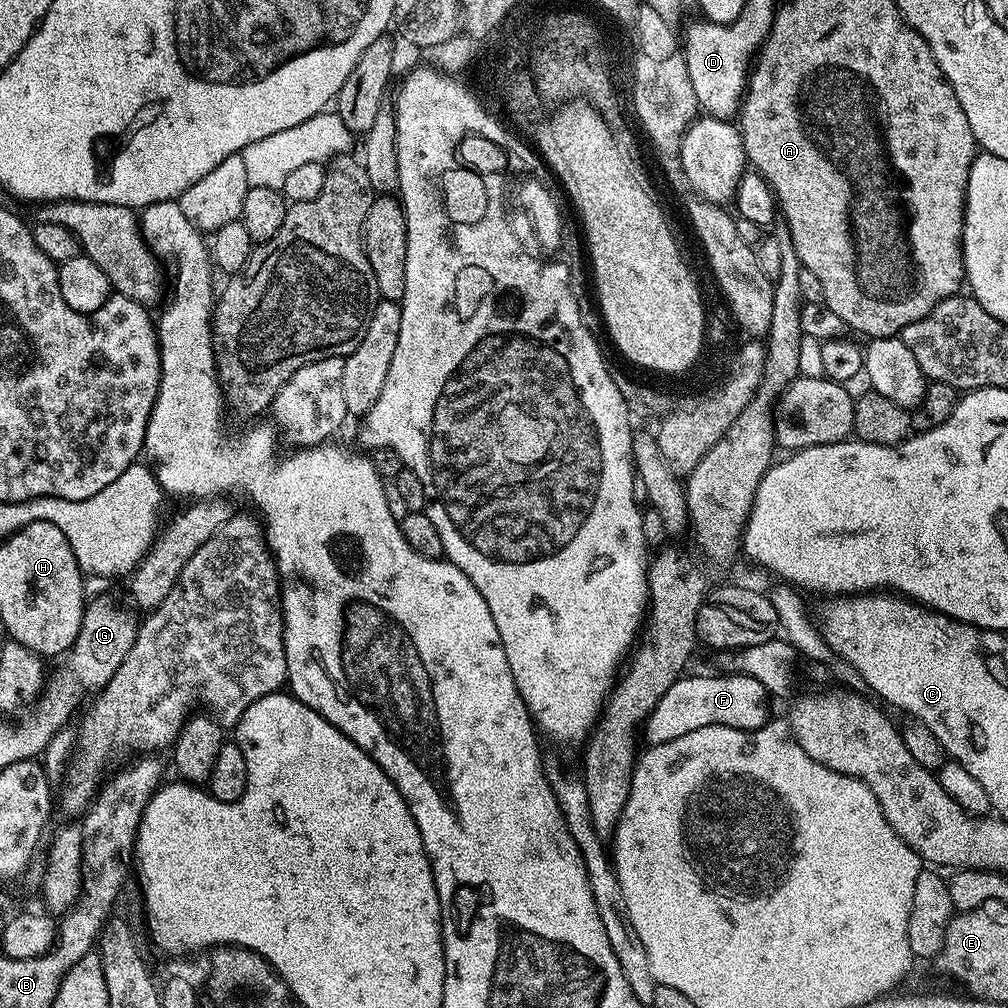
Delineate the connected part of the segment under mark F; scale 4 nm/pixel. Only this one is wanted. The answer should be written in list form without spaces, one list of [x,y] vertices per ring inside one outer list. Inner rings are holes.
[[[726,672],[722,676],[686,674],[666,690],[666,694],[645,720],[642,734],[643,737],[646,736],[649,745],[655,746],[712,725],[752,731],[768,722],[768,703],[770,697],[765,687],[757,679],[744,673]]]

